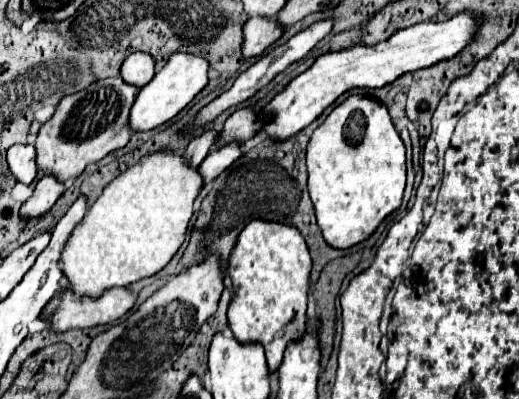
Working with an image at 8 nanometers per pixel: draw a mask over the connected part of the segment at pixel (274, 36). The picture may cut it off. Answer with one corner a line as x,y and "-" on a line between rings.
250,18
244,28
244,40
242,40
242,56
244,58
256,58
262,56
262,52
272,46
280,36
282,36
284,28
280,28
280,24
272,18

